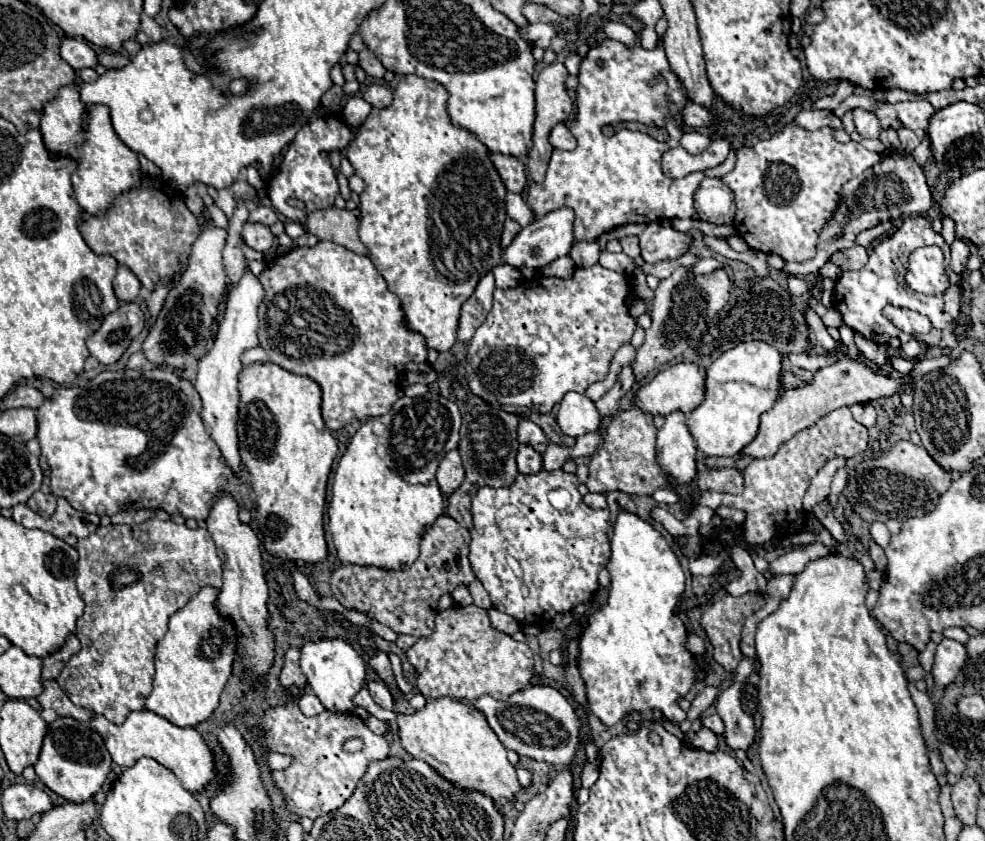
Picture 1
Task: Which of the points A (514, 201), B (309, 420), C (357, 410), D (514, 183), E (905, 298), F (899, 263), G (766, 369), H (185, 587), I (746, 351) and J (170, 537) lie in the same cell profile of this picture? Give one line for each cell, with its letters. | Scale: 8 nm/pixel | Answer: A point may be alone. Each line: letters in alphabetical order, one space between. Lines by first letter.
A
B
C
D
E F
G I
H J

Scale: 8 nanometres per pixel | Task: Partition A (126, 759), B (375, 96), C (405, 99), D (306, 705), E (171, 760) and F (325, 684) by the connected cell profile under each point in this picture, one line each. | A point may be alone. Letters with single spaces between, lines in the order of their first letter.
A E
B
C
D
F

